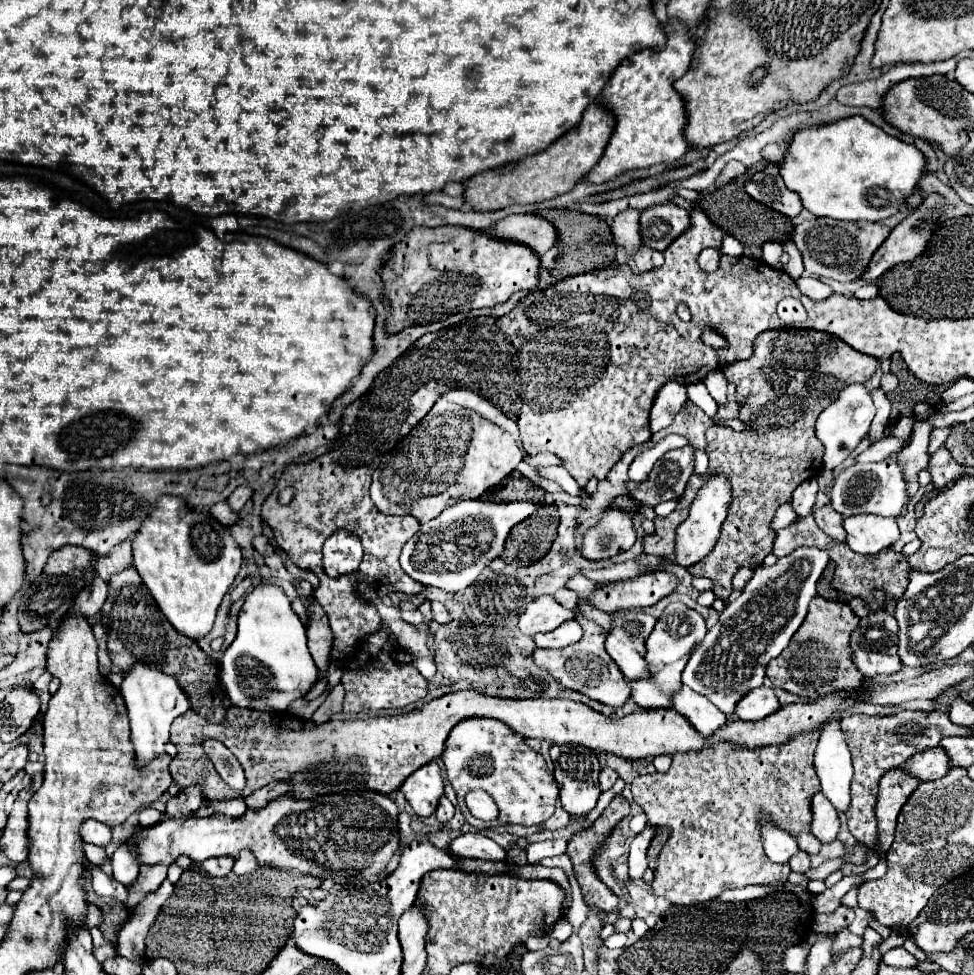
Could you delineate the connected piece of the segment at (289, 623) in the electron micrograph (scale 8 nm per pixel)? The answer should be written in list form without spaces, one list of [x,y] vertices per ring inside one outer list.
[[[258,585],[238,613],[238,635],[224,651],[220,679],[234,707],[284,713],[318,681],[318,667],[308,651],[306,627],[294,613],[284,591],[276,585]]]

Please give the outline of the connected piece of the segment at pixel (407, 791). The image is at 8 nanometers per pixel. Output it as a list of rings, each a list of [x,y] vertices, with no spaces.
[[[426,763],[422,769],[412,773],[400,789],[418,817],[432,815],[438,807],[440,797],[444,795],[444,781],[438,763]]]

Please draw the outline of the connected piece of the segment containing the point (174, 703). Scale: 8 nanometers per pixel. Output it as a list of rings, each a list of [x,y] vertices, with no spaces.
[[[134,665],[130,673],[124,673],[120,693],[124,697],[128,719],[130,719],[130,729],[132,729],[134,763],[138,771],[144,771],[144,767],[150,761],[154,761],[154,757],[166,751],[166,745],[170,741],[170,725],[178,715],[190,709],[190,703],[174,677],[164,675],[158,669],[152,669],[148,665]]]

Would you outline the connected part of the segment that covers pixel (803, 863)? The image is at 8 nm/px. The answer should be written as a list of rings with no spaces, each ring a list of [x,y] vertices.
[[[798,853],[798,855],[794,855],[794,857],[790,859],[790,867],[792,867],[792,871],[796,871],[796,873],[808,873],[808,871],[810,871],[810,857],[808,857],[808,853]]]

